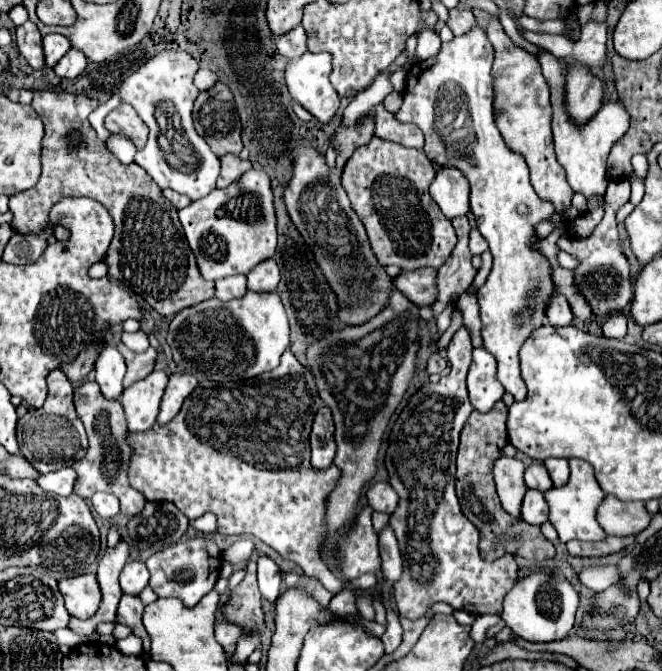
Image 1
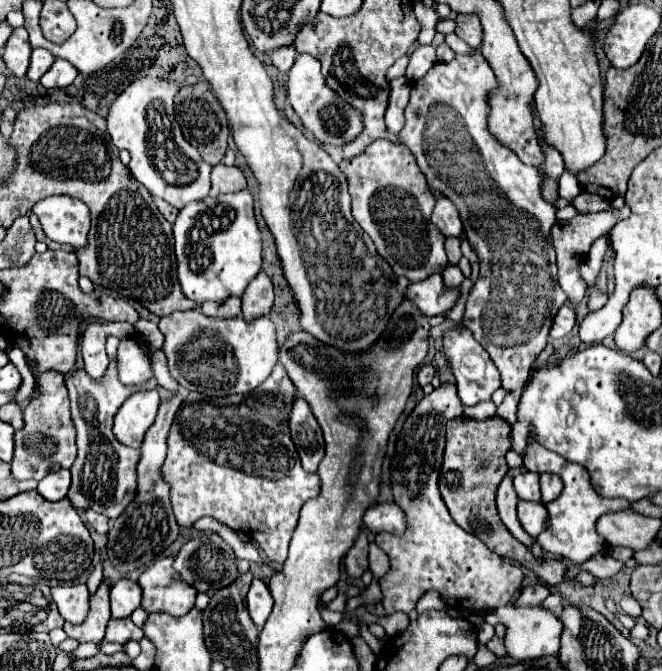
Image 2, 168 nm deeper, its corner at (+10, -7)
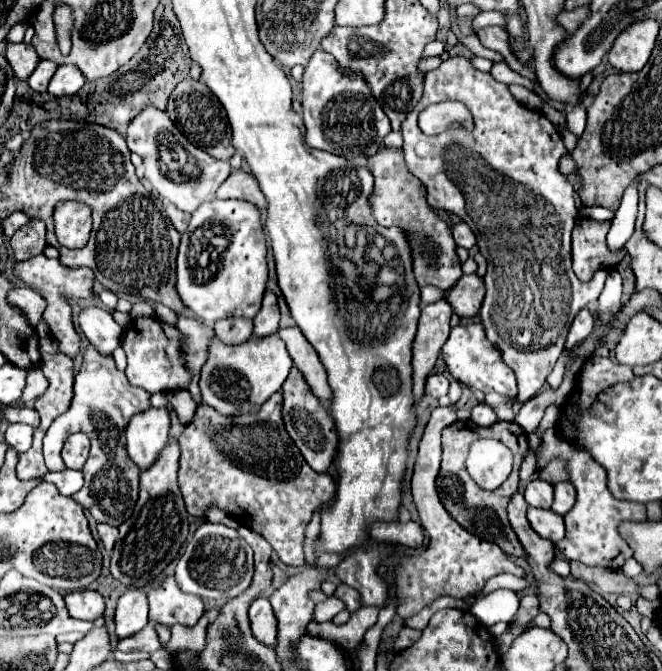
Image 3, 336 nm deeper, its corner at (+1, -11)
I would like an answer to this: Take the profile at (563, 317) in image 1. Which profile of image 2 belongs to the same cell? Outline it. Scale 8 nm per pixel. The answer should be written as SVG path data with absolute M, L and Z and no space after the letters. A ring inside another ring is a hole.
M563 305L561 311L557 313L557 317L553 319L553 327L551 327L549 335L553 339L561 339L561 337L565 337L565 335L571 333L573 325L575 325L575 311L573 311L573 307Z

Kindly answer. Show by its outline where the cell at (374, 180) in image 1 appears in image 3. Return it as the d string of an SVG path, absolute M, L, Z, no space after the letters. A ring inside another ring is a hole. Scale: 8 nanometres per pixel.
M382 149L374 157L370 157L370 163L366 167L376 177L374 193L370 197L374 217L384 227L398 225L406 229L410 237L414 273L416 273L418 285L420 287L434 285L442 291L448 291L450 287L454 287L454 283L458 283L458 279L464 275L460 269L460 259L456 255L456 243L446 223L438 215L434 215L430 205L426 203L426 189L422 181L406 169L404 153L400 149Z

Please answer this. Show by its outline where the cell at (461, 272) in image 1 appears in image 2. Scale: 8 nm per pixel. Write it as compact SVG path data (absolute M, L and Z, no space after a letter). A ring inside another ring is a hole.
M447 237L445 239L445 251L449 257L451 265L457 265L461 259L461 249L459 249L459 239L457 237Z

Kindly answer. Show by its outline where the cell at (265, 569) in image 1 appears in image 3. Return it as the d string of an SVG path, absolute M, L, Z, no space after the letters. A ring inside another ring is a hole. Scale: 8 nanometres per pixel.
M260 597L250 605L250 627L252 627L252 635L260 643L274 649L274 643L278 643L276 639L278 631L276 631L276 617L268 599Z

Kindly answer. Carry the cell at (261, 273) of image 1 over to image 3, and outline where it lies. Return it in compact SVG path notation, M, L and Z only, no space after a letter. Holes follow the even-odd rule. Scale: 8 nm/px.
M266 291L262 309L254 317L254 335L256 337L266 337L278 331L278 321L280 321L280 311L278 311L278 299L272 291Z

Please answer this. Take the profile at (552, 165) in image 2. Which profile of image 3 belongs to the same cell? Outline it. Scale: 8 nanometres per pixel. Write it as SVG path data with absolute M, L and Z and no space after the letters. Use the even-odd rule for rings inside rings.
M452 55L448 61L444 61L438 69L434 71L428 71L426 73L426 83L424 83L424 95L422 95L422 101L418 103L418 107L414 107L414 111L406 117L406 121L402 123L402 135L404 135L404 159L406 159L406 167L412 175L416 175L418 179L422 179L426 191L428 191L428 205L432 207L440 207L440 209L446 209L448 213L452 215L458 215L466 225L470 225L470 229L476 233L478 237L478 247L480 247L480 253L486 257L488 261L488 271L484 275L484 281L486 281L486 299L482 303L482 309L480 309L480 317L482 317L482 323L486 327L486 335L488 339L500 349L504 361L508 367L512 367L512 371L516 373L518 377L518 401L520 403L526 403L528 399L532 399L534 395L538 395L538 391L544 387L544 381L548 377L548 373L554 369L562 349L564 349L564 341L566 341L566 335L568 335L568 329L570 329L570 323L574 321L576 313L580 309L584 309L586 305L592 305L596 303L602 287L604 287L604 279L606 279L606 271L600 271L600 275L594 275L594 279L590 283L582 283L574 271L572 271L572 261L570 261L570 233L572 233L572 227L574 223L578 221L578 209L574 205L574 189L572 185L566 181L566 177L560 173L560 159L566 155L566 147L562 143L562 135L560 131L544 117L544 113L540 111L532 111L528 107L522 107L514 97L512 93L508 91L508 87L500 81L496 81L490 73L484 73L484 71L478 71L472 61L468 57L460 57L460 55ZM438 101L462 101L470 113L474 115L474 131L464 131L462 127L450 127L446 133L442 135L426 135L420 131L418 127L418 115L422 109L426 109L430 103L438 103Z

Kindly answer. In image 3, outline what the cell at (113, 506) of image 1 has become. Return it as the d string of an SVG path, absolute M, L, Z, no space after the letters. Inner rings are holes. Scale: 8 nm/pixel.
M100 523L100 525L98 525L98 535L100 535L100 539L102 539L104 549L108 549L108 551L110 551L110 549L114 547L116 539L118 539L118 529L116 529L116 527L110 527L110 525Z

